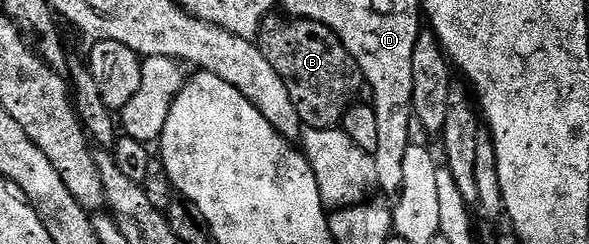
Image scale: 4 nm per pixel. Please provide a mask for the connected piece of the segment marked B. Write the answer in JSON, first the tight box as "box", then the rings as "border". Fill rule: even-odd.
{"box":[259,19,359,129],"border":[[[285,19],[282,25],[270,24],[259,34],[259,48],[275,67],[291,95],[291,103],[301,116],[302,126],[332,129],[354,104],[359,85],[357,60],[340,41],[334,30],[308,19]]]}

